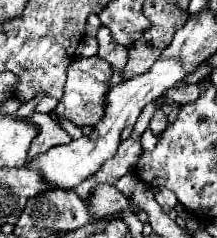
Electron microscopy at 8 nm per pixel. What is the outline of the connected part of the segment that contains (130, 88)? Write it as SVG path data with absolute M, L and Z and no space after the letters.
M156 60L152 64L152 68L146 74L134 76L126 82L120 82L118 86L110 88L106 100L106 116L102 118L102 122L98 122L94 126L94 132L90 136L82 136L78 140L72 140L70 144L60 144L50 148L44 154L38 154L34 160L24 162L26 168L34 168L42 174L42 180L48 182L54 188L76 188L78 184L82 184L86 178L90 178L108 158L114 156L118 144L120 144L120 134L126 126L134 124L136 118L140 116L142 108L152 102L154 98L162 96L166 90L174 88L176 82L180 82L186 76L186 72L182 72L182 68L178 68L176 62L170 60Z

